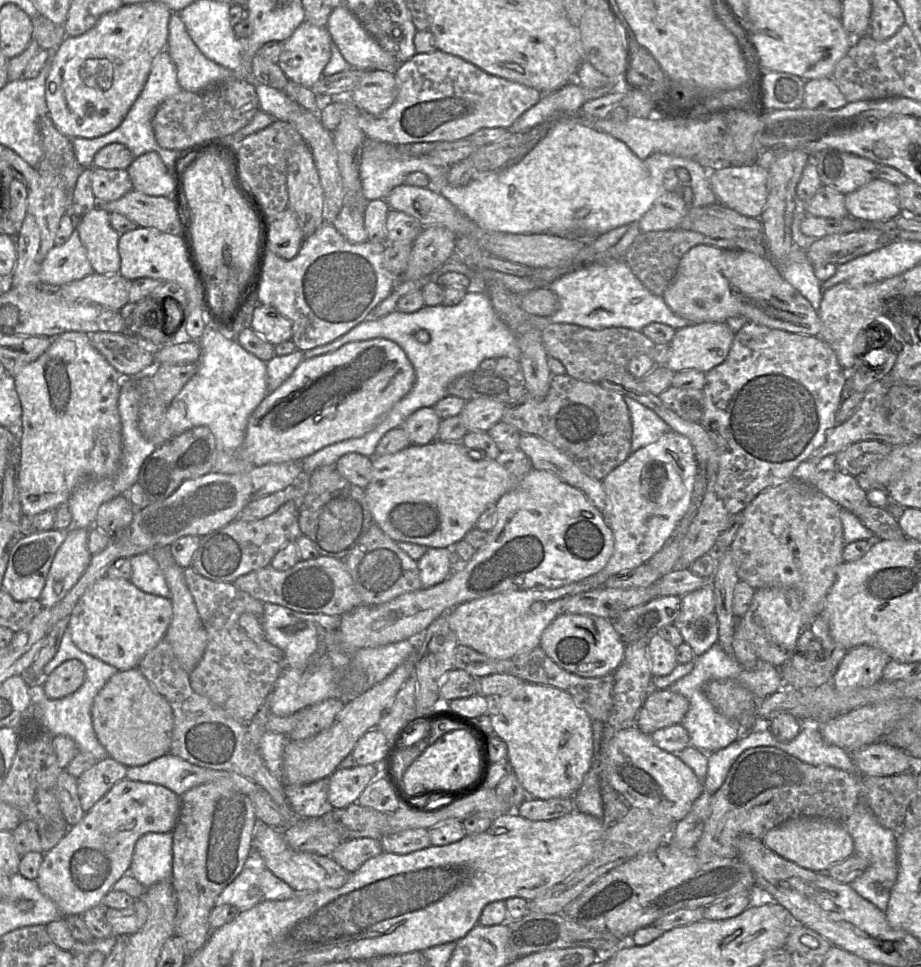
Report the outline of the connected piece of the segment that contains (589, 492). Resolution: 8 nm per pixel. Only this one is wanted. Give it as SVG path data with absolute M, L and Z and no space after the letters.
M522 433L519 448L530 458L533 470L553 473L583 492L604 513L607 498L602 481L588 476L565 453L536 435Z

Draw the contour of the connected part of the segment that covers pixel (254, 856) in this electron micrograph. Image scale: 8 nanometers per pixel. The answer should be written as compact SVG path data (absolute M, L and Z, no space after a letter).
M251 852L242 871L220 893L215 906L230 904L239 912L267 900L287 900L294 890L266 867L257 852Z

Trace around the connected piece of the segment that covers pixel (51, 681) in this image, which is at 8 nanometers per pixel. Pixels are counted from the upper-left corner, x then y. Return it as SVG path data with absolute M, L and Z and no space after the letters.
M67 660L42 679L42 685L49 699L61 699L77 691L85 679L85 666L77 660Z

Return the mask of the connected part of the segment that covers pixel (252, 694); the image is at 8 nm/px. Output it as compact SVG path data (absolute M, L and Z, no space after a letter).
M191 565L183 570L183 576L208 637L201 660L189 674L191 687L197 694L220 706L231 718L248 726L263 706L266 697L273 691L282 667L281 662L264 656L239 624L241 615L245 613L254 615L261 622L264 603L239 590L233 583L215 582L201 576Z

